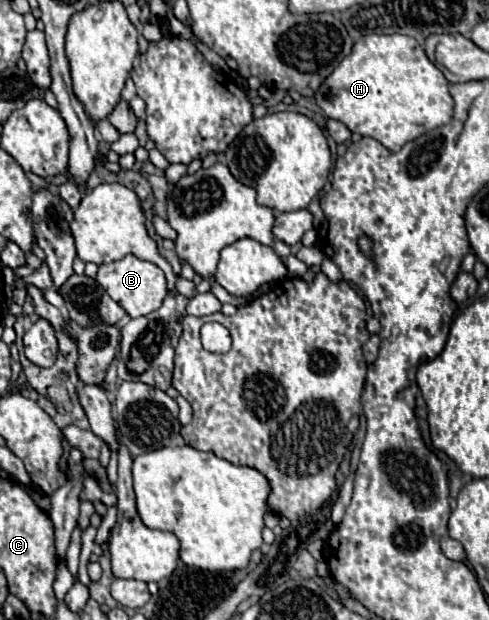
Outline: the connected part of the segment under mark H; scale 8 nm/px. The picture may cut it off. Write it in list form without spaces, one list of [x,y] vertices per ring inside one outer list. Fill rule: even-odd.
[[[366,35],[354,43],[354,51],[334,69],[326,83],[318,89],[316,105],[336,121],[342,121],[352,133],[374,137],[390,151],[400,151],[408,141],[446,125],[452,119],[454,99],[442,71],[430,63],[422,45],[408,35]]]

